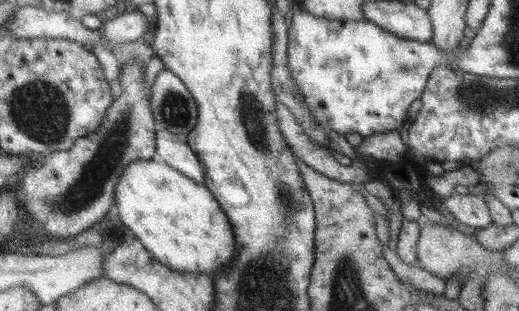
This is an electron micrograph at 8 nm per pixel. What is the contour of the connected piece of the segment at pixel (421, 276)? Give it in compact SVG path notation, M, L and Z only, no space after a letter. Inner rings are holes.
M389 246L381 247L383 249L383 257L395 275L404 283L410 283L412 287L422 289L422 291L432 292L434 295L442 295L446 290L446 281L438 275L427 271L421 266L412 266L404 263L399 255Z

